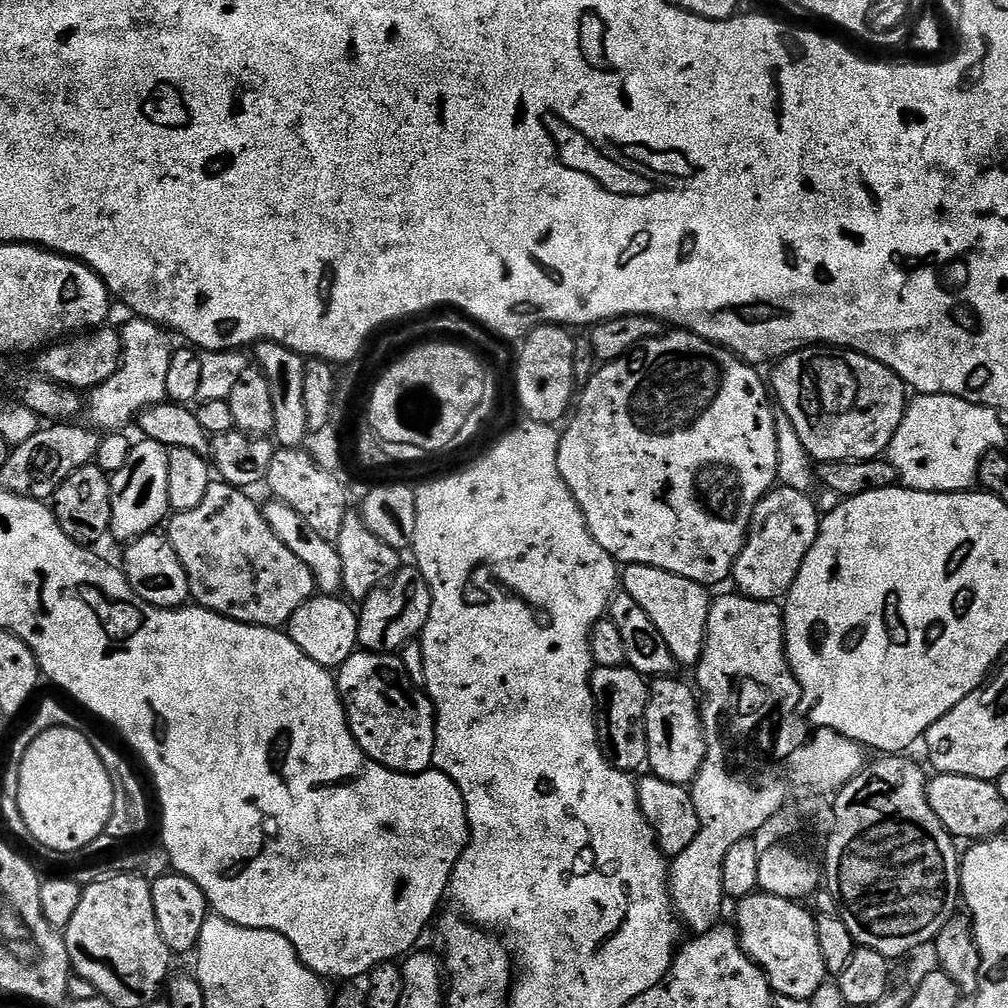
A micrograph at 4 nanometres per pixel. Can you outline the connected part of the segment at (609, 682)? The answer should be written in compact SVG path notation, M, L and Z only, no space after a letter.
M604 662L592 669L592 697L596 703L596 733L600 749L611 764L629 774L635 768L644 768L648 762L648 709L649 681L644 673L636 672L624 662Z

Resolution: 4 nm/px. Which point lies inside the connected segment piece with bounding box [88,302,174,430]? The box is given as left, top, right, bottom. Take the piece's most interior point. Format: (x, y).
(140, 383)

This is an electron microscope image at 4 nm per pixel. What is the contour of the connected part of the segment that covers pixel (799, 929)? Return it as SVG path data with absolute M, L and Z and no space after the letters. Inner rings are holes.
M757 891L751 896L745 896L739 901L734 927L740 938L742 950L758 967L763 970L768 980L768 986L778 996L802 998L811 1000L812 996L826 982L822 946L818 946L818 930L816 929L816 916L804 909L803 903L771 896L765 892Z

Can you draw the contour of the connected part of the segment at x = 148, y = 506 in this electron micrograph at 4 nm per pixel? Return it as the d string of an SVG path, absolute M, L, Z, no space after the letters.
M147 438L133 443L130 458L126 458L124 468L128 477L119 484L112 485L112 527L111 535L123 542L137 540L147 532L159 529L160 523L170 512L170 468L169 449L165 445Z

